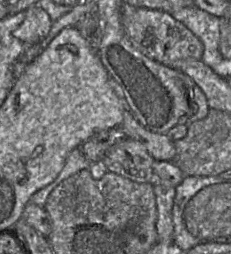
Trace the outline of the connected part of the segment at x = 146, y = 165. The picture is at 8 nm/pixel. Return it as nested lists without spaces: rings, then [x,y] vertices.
[[[125,138],[108,149],[101,166],[134,182],[154,184],[154,161],[140,142]]]

